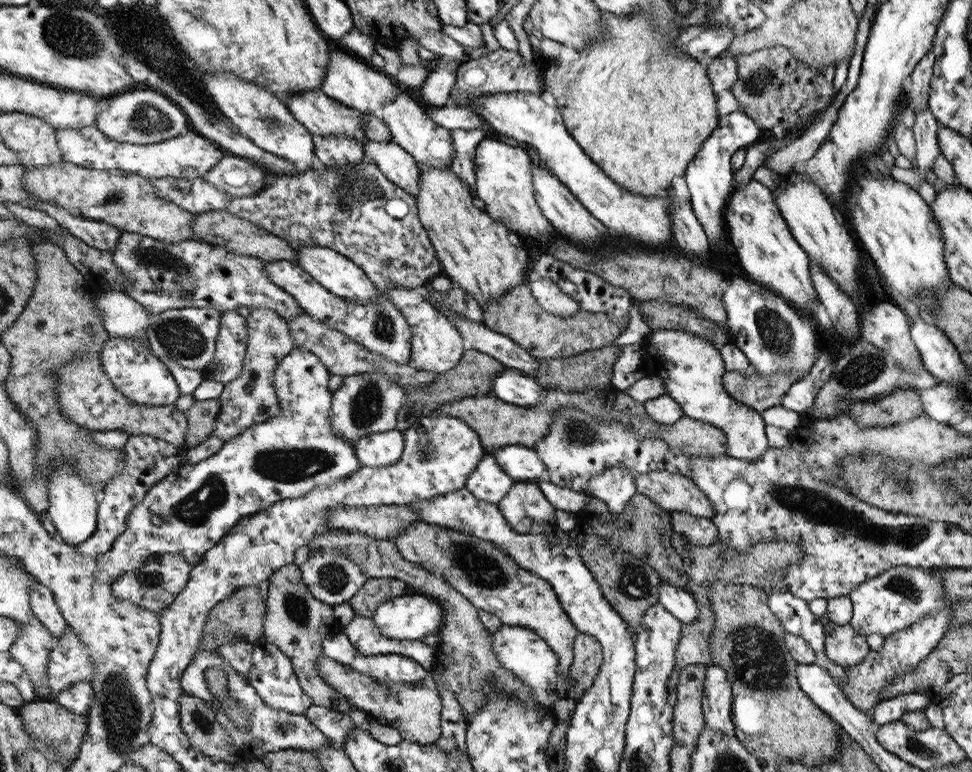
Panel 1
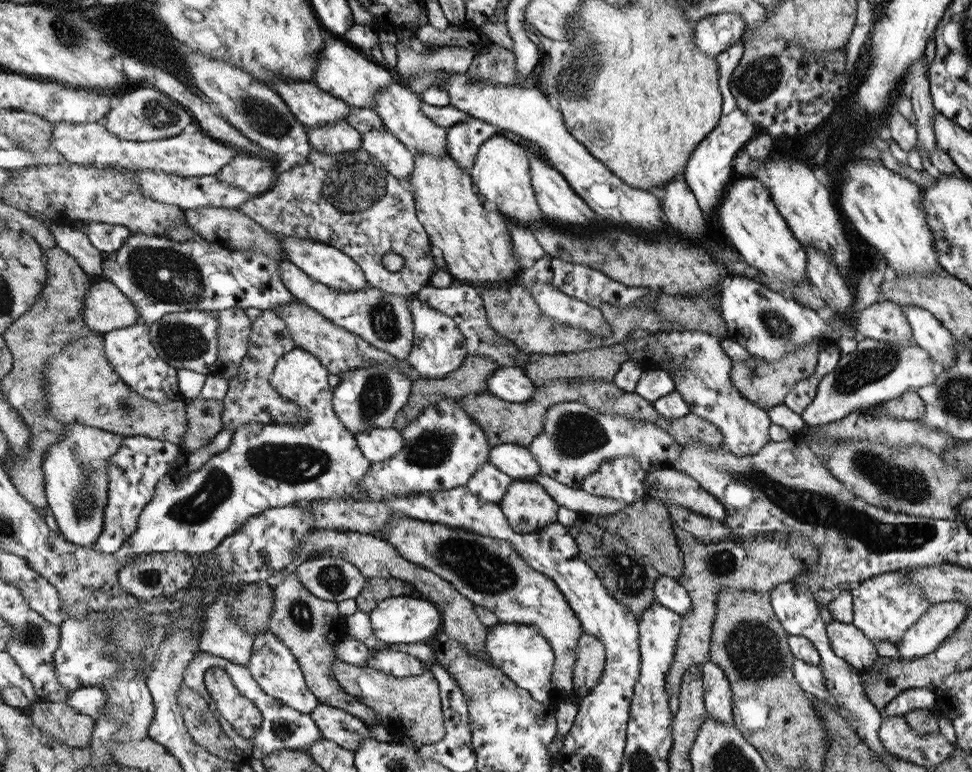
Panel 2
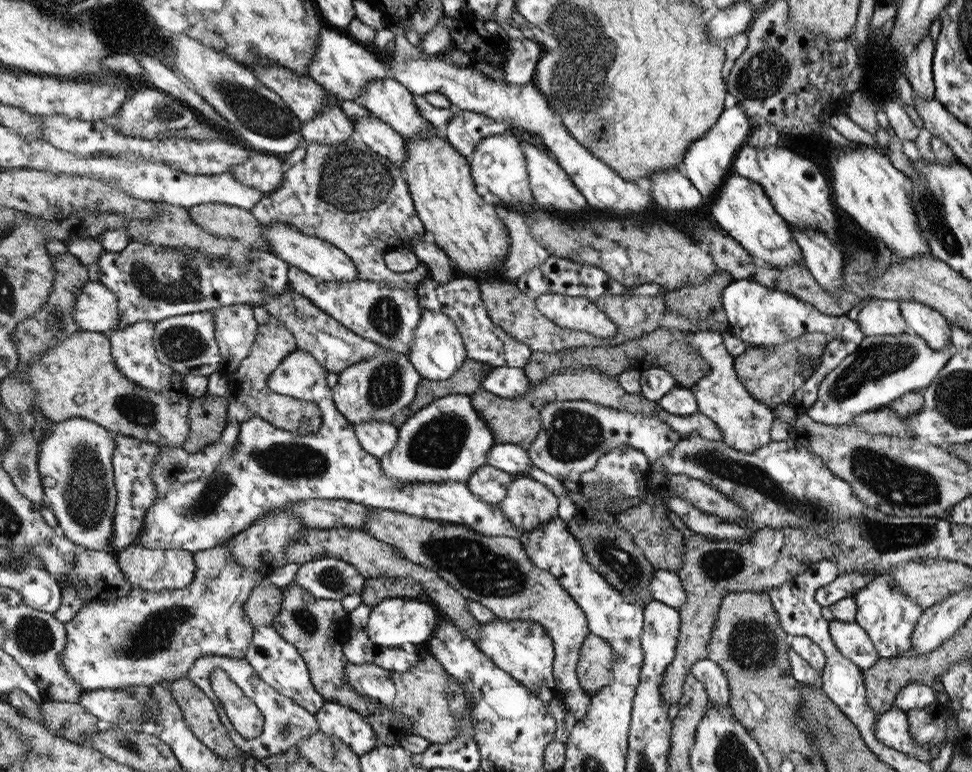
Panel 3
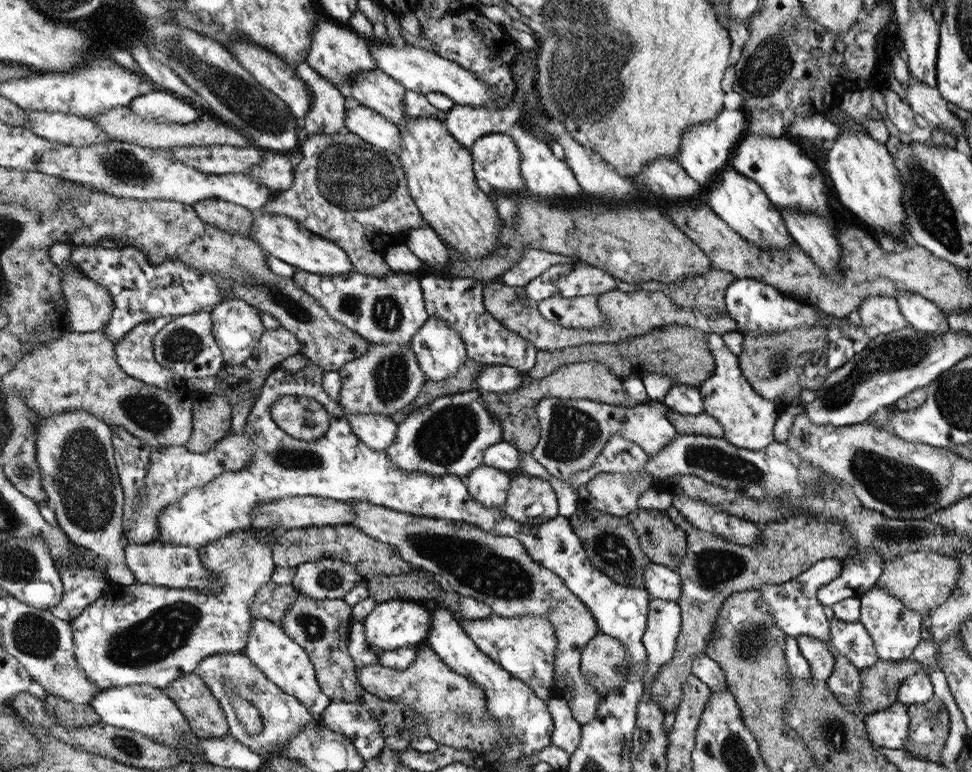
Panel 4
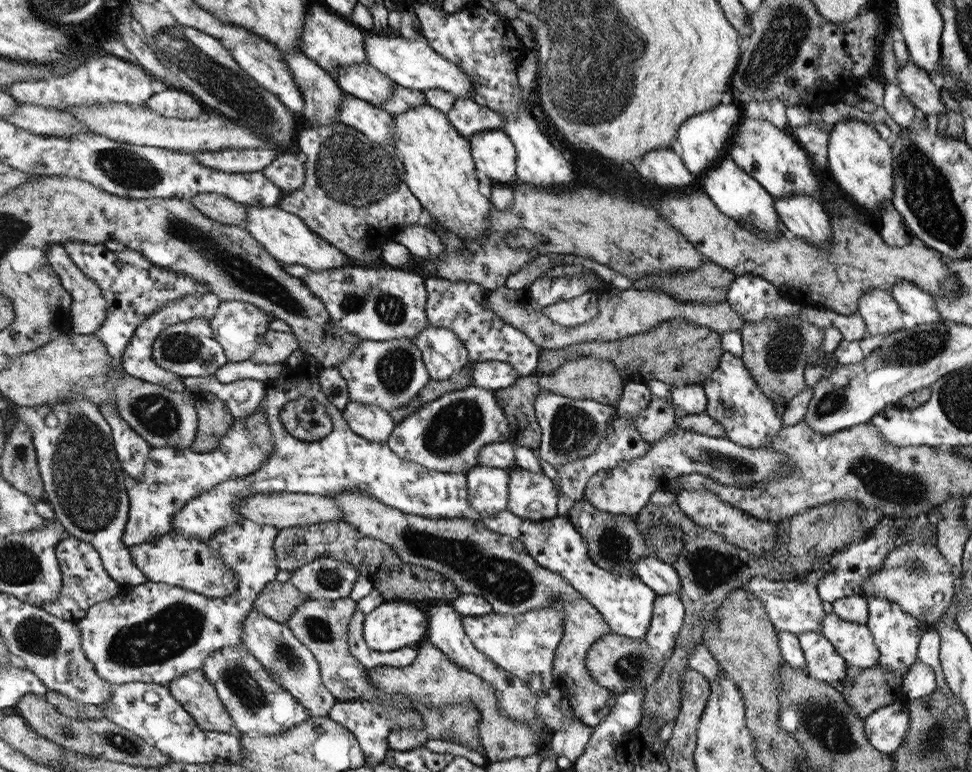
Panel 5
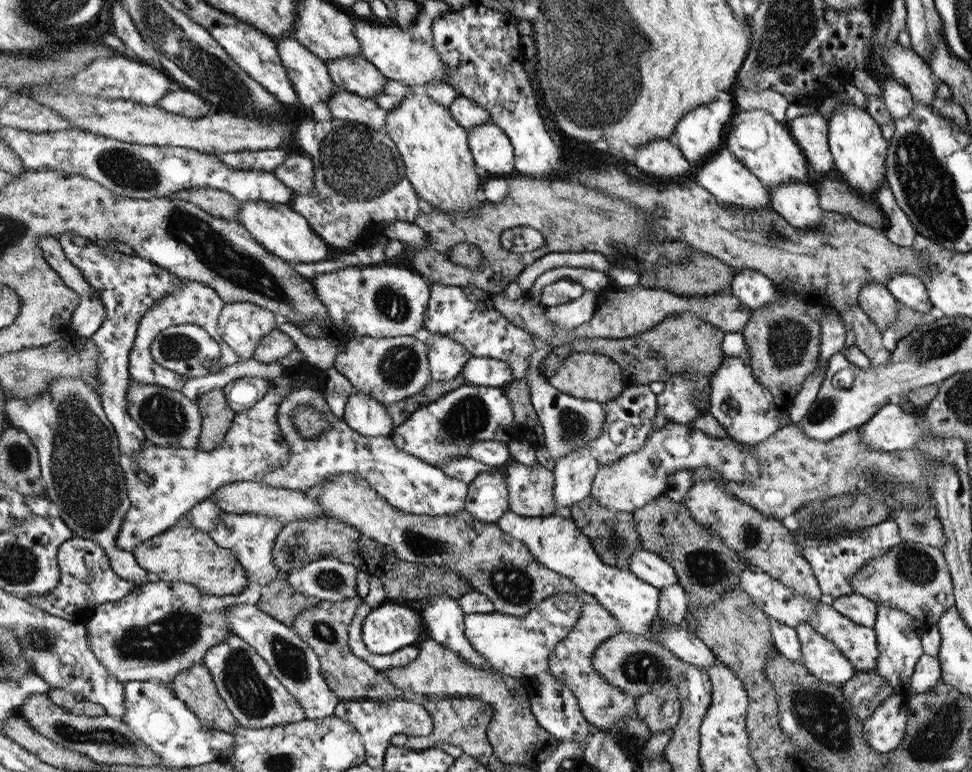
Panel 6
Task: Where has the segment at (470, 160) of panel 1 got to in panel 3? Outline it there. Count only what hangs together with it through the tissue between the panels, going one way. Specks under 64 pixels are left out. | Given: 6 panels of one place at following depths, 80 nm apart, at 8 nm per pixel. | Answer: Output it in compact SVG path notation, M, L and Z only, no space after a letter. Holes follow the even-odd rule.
M460 109L458 115L443 127L444 138L470 162L472 153L482 140L509 132L510 124L508 121L496 122L476 112Z

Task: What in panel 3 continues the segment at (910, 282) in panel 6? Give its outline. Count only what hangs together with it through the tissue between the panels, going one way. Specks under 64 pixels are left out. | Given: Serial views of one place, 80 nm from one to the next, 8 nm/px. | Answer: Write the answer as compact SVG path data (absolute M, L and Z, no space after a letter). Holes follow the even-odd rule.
M918 300L899 301L909 331L921 336L935 350L944 350L951 344L951 325L936 309Z

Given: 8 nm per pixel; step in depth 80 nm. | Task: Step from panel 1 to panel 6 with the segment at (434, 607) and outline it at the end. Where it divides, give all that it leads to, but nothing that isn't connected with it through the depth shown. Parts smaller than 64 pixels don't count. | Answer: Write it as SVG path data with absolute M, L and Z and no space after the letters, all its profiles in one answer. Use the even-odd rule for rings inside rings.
M381 604L366 616L362 639L370 653L384 655L411 647L424 632L421 614L406 606Z

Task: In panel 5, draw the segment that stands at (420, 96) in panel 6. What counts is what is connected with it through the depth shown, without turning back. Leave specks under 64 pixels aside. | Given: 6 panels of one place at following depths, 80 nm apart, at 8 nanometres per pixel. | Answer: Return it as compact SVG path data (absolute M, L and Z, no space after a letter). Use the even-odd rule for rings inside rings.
M428 104L416 109L408 107L406 113L393 115L392 128L394 128L392 144L404 162L404 168L407 168L408 185L420 204L428 209L429 216L437 224L445 226L448 232L459 236L465 245L471 240L479 240L489 230L487 216L490 214L492 204L490 204L491 200L478 192L478 180L474 174L474 154L471 153L468 139L456 131L446 114Z

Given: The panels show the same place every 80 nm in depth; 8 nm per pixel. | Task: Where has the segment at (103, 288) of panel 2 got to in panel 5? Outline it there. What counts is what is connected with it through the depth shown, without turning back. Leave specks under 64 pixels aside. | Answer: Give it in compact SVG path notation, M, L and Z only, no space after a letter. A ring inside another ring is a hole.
M55 242L50 244L50 247L48 247L48 258L52 266L55 267L56 272L59 272L63 278L63 285L73 296L73 305L70 310L70 329L72 329L72 334L97 334L109 319L110 305L104 291L95 280L92 280L76 265L72 256L70 256L70 252L66 250L62 243Z

